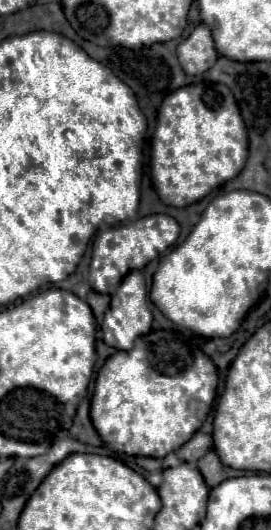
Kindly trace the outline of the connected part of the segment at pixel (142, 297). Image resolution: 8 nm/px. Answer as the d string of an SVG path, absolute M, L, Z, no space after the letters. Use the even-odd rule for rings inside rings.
M133 270L123 278L121 286L111 296L111 303L101 326L103 340L105 344L109 344L113 348L129 350L129 348L133 348L135 338L139 338L151 330L151 320L153 320L153 316L147 308L147 288L145 288L143 274L139 270Z

